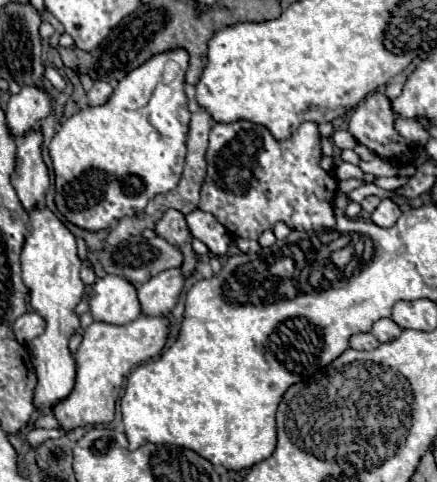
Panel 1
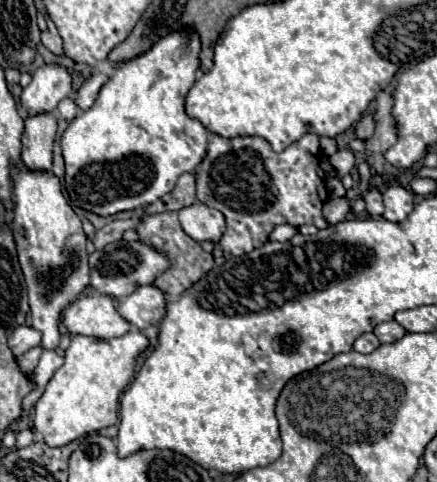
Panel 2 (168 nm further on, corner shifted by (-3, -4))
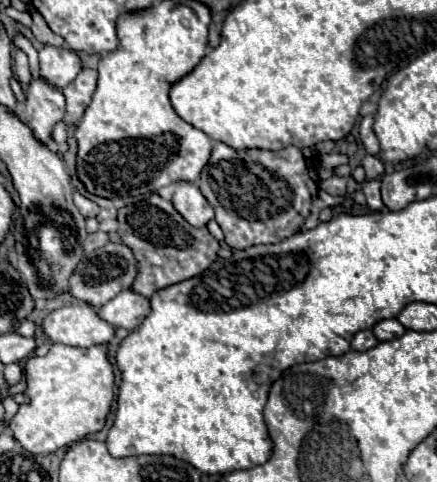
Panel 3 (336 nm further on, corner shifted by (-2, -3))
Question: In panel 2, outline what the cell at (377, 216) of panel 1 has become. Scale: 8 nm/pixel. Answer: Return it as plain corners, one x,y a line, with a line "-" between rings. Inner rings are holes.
388,184
382,190
382,194
384,194
384,206
386,206
386,212
384,212
386,220
398,222
398,220
404,220
412,212
414,194
410,190
406,190
404,186

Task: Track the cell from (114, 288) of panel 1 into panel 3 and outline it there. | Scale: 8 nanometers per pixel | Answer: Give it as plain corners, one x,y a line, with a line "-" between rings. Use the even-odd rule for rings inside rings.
73,301
67,307
51,311
41,327
51,341
73,347
109,343
115,337
115,327
105,323
97,315
97,309
85,301

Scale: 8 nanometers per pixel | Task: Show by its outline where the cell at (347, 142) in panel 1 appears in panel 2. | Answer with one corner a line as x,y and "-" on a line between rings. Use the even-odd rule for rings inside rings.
350,148
338,150
336,154
330,156
330,162
332,162
332,166
336,168
338,178
342,178
342,176
346,176
346,174
354,168
354,152
352,152

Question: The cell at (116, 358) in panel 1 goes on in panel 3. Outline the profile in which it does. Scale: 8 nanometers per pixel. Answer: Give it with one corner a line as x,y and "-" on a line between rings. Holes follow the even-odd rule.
53,343
45,357
31,357
25,365
25,379
31,405
19,405
9,429
23,449
29,453
53,453
73,441
103,429
111,411
115,375
107,357
107,343
89,349

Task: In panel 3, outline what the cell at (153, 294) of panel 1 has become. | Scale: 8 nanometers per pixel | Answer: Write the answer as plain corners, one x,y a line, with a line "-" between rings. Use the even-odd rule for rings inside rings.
133,289
121,291
115,299
99,309
99,317
115,327
125,329
137,329
143,323
145,315
149,315
149,299
137,295

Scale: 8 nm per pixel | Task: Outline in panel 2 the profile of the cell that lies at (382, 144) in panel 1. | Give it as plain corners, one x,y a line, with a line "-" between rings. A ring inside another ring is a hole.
368,112
368,114
358,122
358,126
356,126
356,136
358,136
360,140
366,140
366,138
372,136
372,132
374,132
374,120
372,120
372,112

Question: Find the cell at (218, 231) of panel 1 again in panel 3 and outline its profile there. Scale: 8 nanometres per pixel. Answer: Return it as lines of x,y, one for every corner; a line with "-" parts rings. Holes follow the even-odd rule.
177,183
177,189
175,189
175,195
173,195
171,203
183,215
183,219
193,227
205,227
215,217
213,207
201,195
197,185

